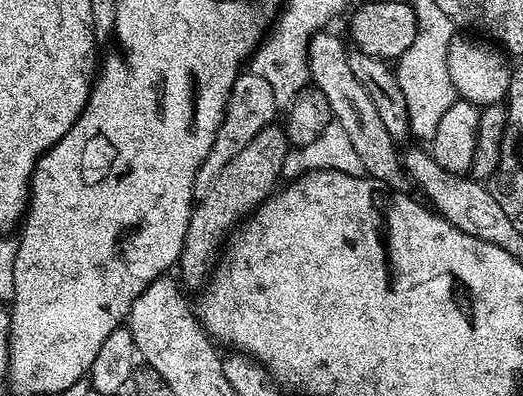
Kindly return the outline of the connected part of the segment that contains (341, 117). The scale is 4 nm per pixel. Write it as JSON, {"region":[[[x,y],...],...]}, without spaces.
{"region":[[[322,30],[313,35],[309,47],[309,75],[312,85],[322,91],[327,98],[332,119],[339,126],[343,126],[351,146],[355,146],[355,154],[359,154],[360,160],[363,161],[365,172],[374,180],[388,184],[394,190],[404,189],[405,182],[407,184],[407,173],[402,165],[402,153],[399,150],[397,153],[398,141],[393,140],[391,134],[387,134],[383,121],[379,119],[379,114],[375,110],[375,102],[371,102],[371,94],[367,94],[363,82],[355,78],[349,61],[350,49],[346,41],[342,40],[333,30]]]}

